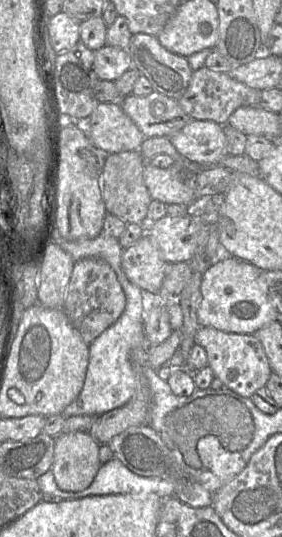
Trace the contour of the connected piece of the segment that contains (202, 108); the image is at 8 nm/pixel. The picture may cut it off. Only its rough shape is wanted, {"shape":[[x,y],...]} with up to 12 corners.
{"shape":[[203,66],[177,102],[192,119],[225,126],[261,91]]}

